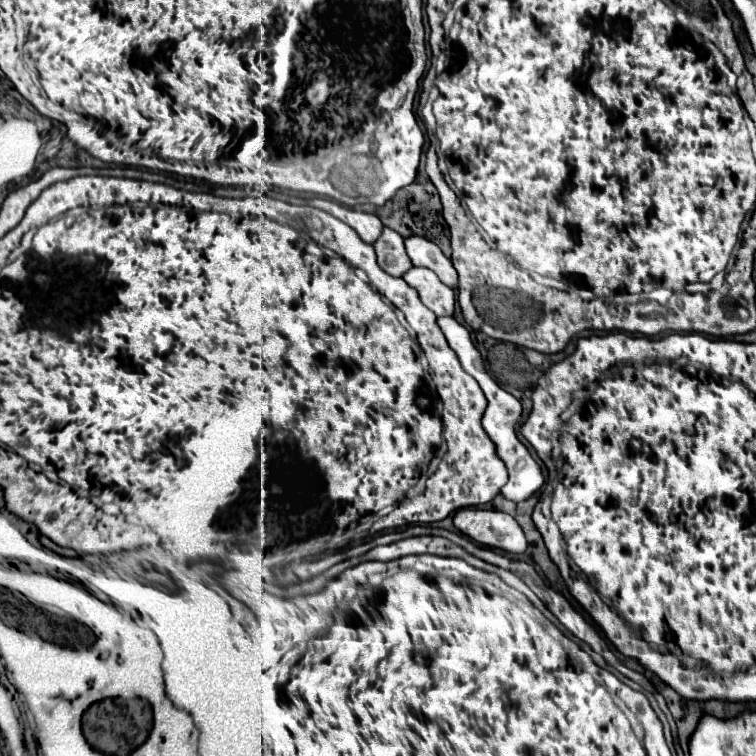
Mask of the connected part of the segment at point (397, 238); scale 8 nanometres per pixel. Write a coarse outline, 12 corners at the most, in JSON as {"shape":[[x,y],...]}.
{"shape":[[390,228],[374,242],[380,268],[404,276],[414,266],[404,238]]}

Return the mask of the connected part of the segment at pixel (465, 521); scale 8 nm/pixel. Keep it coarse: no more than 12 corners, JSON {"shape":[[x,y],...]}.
{"shape":[[458,510],[454,526],[480,544],[522,554],[528,540],[500,510]]}

